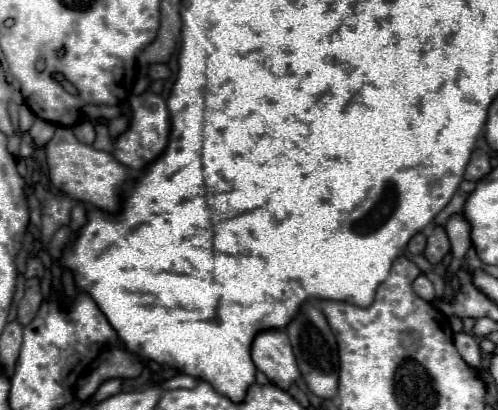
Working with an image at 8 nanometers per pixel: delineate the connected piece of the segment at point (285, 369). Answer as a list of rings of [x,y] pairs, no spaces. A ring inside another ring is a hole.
[[[262,331],[252,345],[252,361],[276,387],[290,389],[300,379],[286,331]]]

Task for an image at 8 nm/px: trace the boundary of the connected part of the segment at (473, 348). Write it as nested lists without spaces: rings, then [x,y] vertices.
[[[456,333],[454,335],[454,345],[460,353],[460,357],[472,367],[472,369],[482,369],[482,353],[476,343],[476,339],[468,333]]]

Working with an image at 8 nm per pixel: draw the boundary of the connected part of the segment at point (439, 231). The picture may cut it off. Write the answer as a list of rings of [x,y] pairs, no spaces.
[[[434,225],[430,231],[432,231],[432,233],[428,233],[424,257],[426,257],[430,263],[440,263],[440,261],[446,257],[446,253],[450,253],[450,241],[448,241],[448,235],[446,235],[444,227]]]

